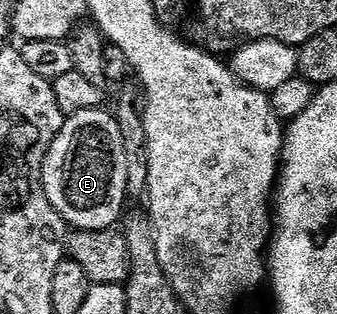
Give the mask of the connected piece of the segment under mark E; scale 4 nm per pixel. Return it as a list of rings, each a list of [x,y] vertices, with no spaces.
[[[95,109],[92,111],[81,111],[75,115],[69,116],[66,123],[60,129],[60,133],[49,143],[45,148],[46,156],[42,159],[42,183],[40,183],[40,190],[46,194],[48,201],[52,205],[52,209],[56,209],[56,213],[60,213],[60,217],[71,228],[79,231],[109,231],[123,218],[124,210],[122,206],[128,200],[128,192],[126,186],[128,185],[128,169],[124,165],[124,145],[120,141],[120,129],[118,128],[117,118],[113,114],[110,115],[106,109]]]

